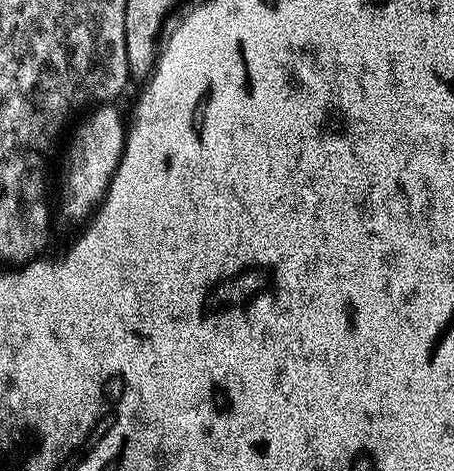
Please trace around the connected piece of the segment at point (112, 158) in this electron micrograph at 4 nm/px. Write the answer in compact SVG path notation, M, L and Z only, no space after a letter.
M102 105L96 108L88 116L90 119L78 129L77 136L74 137L73 144L69 147L69 164L65 167L65 192L61 195L61 211L69 219L88 220L105 200L105 194L108 193L111 181L119 169L121 158L125 152L127 123L126 120L121 120L117 109L113 105Z

